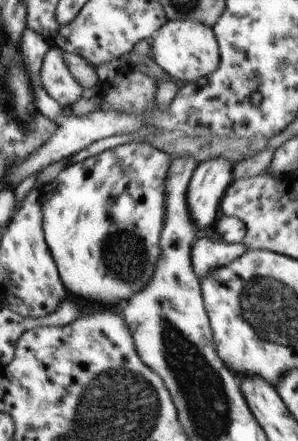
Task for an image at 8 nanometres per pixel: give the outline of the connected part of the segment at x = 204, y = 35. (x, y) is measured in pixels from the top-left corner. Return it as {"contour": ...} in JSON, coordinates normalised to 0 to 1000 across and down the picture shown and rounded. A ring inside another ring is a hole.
{"contour":[[[564,45],[527,68],[507,93],[517,138],[594,184],[658,186],[715,166],[738,147],[735,100],[701,59],[614,45]]]}

